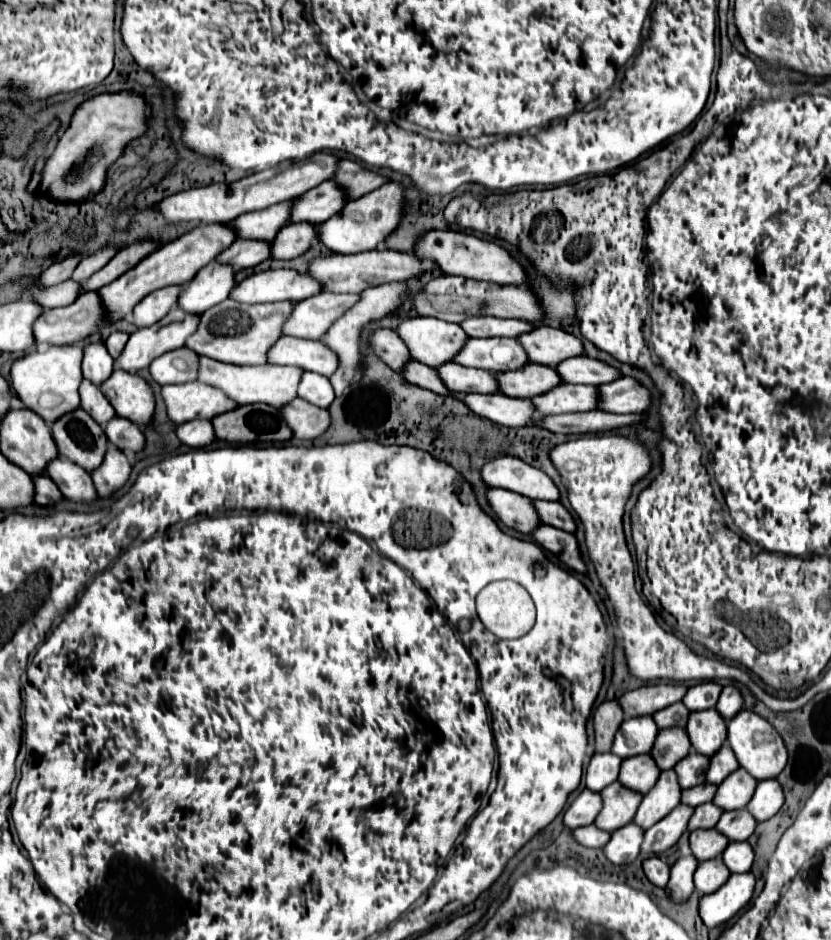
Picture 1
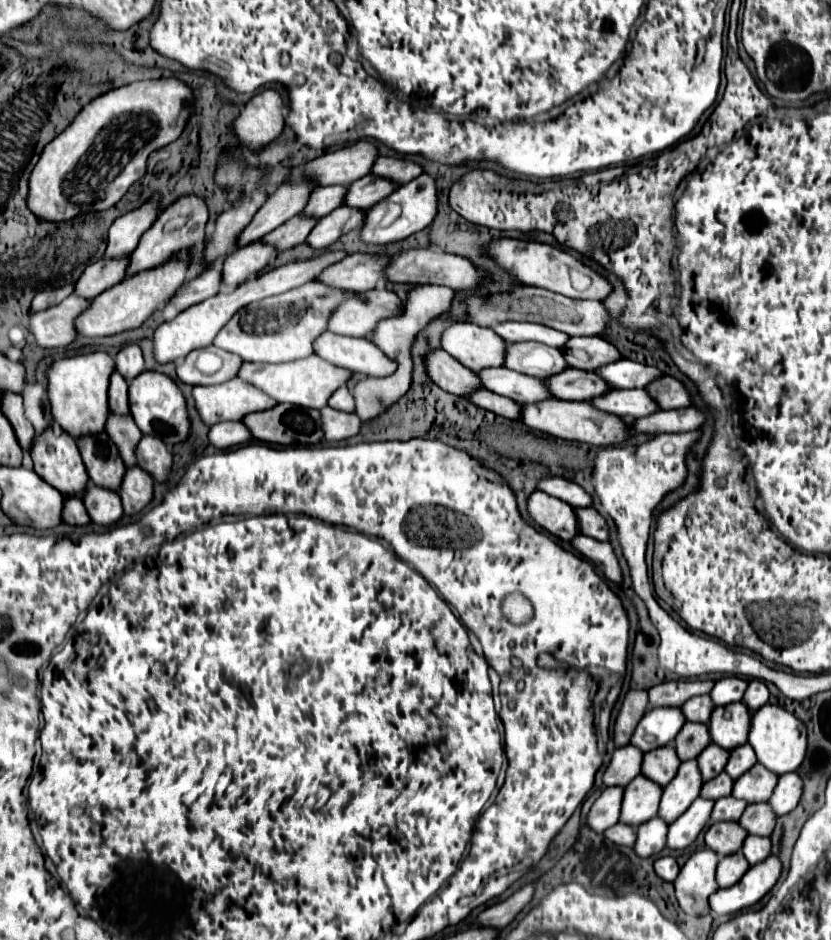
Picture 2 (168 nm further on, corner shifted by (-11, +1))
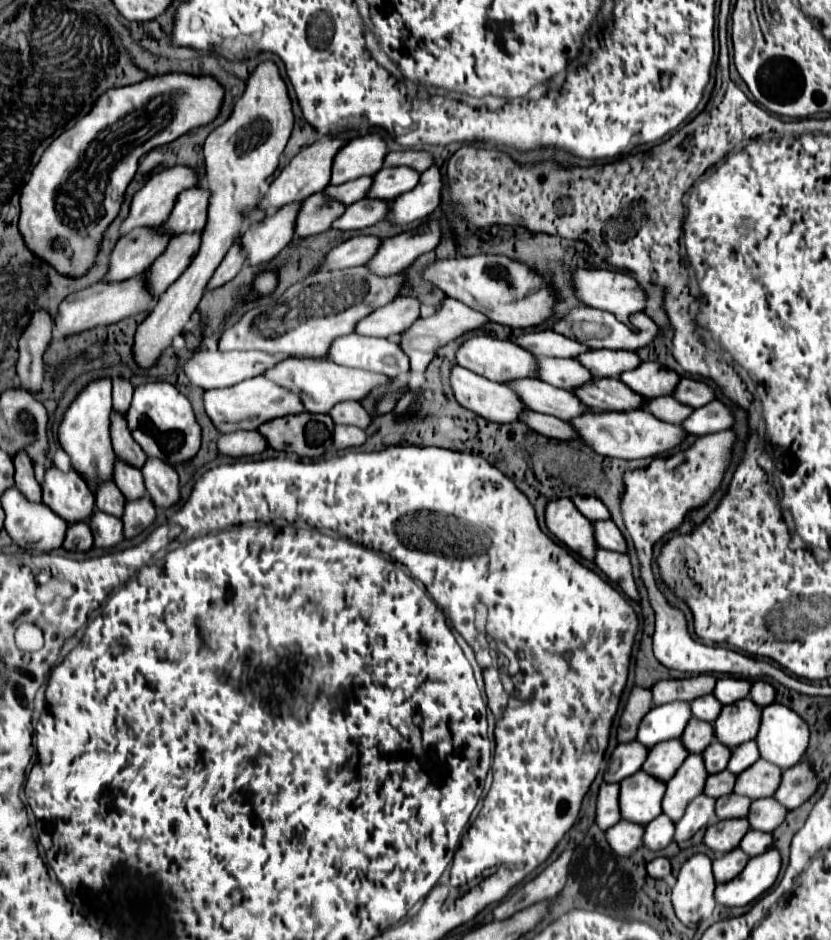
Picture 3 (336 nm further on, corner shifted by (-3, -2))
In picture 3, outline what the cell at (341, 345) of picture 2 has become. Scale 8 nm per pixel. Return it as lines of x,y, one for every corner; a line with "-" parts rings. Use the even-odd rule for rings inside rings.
348,334
344,338
338,338
330,346
328,354
336,364
380,372
388,378
396,378
402,372
406,374
410,370
410,360
400,344
386,338

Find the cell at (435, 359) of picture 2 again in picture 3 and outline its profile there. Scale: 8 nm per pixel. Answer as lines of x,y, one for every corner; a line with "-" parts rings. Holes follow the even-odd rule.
454,366
452,374
450,374
450,384
452,384
452,392
456,396
456,400
468,408
474,410
476,414
480,414
482,418
496,422
496,424
510,424
510,422
520,422
522,414
528,410
528,406
520,400
520,396
506,384
500,382
492,382
484,376
472,374
470,370
462,368
462,366

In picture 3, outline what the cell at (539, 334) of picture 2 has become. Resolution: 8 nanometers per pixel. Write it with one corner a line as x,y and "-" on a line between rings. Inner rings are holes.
532,330
522,336
518,336
516,344
530,350
534,356
546,356
546,358
576,358
584,352
590,352
592,348
570,340
554,330

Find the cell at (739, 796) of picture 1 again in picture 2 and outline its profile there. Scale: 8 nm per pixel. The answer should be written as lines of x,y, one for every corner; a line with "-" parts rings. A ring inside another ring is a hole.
756,763
750,771
746,771
740,779
734,781
732,795
736,799
744,799
746,803
762,803
770,799
776,783
778,775

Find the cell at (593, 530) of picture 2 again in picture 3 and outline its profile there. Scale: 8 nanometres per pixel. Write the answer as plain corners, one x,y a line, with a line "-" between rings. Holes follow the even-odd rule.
612,520
594,522
594,528
596,528
596,542
598,542
600,548
612,550
612,552
622,552
622,554
628,552
626,540

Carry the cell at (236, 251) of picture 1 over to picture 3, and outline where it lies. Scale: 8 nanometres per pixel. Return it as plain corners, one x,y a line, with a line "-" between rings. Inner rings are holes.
324,192
312,194
312,198
304,200
302,210
296,220
296,236
306,238
312,234
320,234
332,226
340,214
344,214
344,206
336,200
330,200

